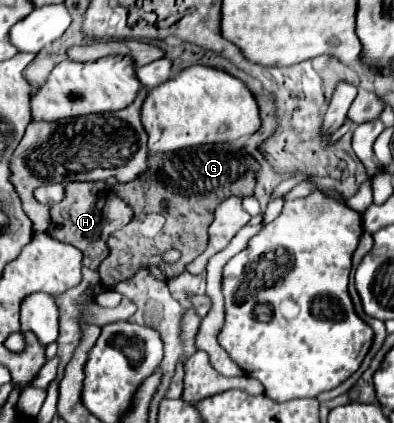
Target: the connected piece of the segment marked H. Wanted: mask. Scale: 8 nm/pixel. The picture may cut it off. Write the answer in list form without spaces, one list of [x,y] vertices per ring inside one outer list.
[[[70,182],[64,192],[64,200],[50,208],[50,228],[46,230],[48,236],[56,238],[56,224],[58,224],[58,240],[64,244],[72,244],[84,252],[82,264],[98,270],[100,262],[110,254],[106,240],[116,228],[122,228],[130,222],[132,210],[102,182]]]

